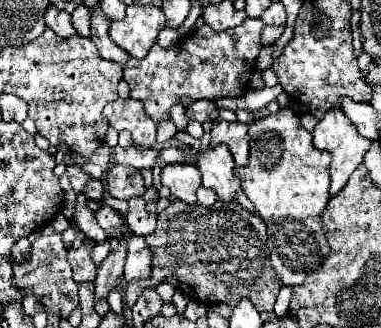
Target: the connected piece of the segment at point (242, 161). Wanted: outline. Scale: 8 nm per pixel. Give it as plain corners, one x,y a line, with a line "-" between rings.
214,121
210,131
210,145
228,145
230,153
234,155
234,161
238,167
244,167
248,163
248,125
244,123
228,123
228,121

